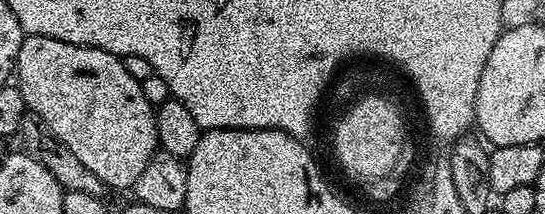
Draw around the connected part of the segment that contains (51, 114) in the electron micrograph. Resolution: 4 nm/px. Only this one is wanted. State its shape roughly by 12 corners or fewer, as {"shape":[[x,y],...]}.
{"shape":[[26,35],[27,110],[110,189],[158,149],[121,57]]}

